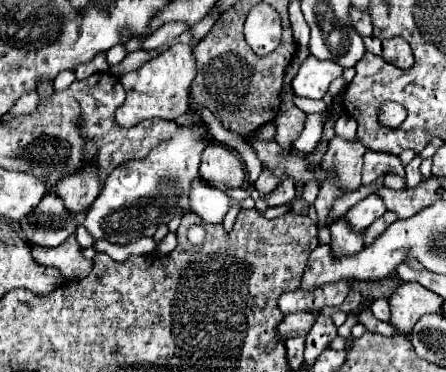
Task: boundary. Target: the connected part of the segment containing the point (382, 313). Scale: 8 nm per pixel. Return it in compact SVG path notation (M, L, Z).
M385 298L375 300L375 302L371 304L371 312L373 312L373 316L375 316L377 320L389 322L389 318L391 318L391 312L389 312L389 300L385 300Z

